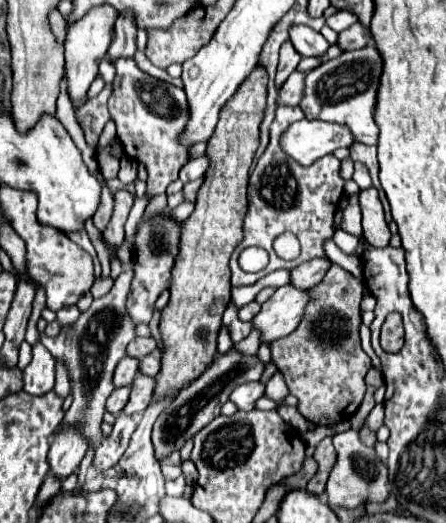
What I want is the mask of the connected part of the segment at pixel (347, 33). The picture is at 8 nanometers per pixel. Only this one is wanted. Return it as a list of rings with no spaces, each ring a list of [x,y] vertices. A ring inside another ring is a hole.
[[[351,25],[349,29],[341,31],[337,37],[337,45],[341,47],[341,51],[351,51],[351,49],[361,49],[371,41],[371,33],[369,29],[365,29],[363,25]]]

